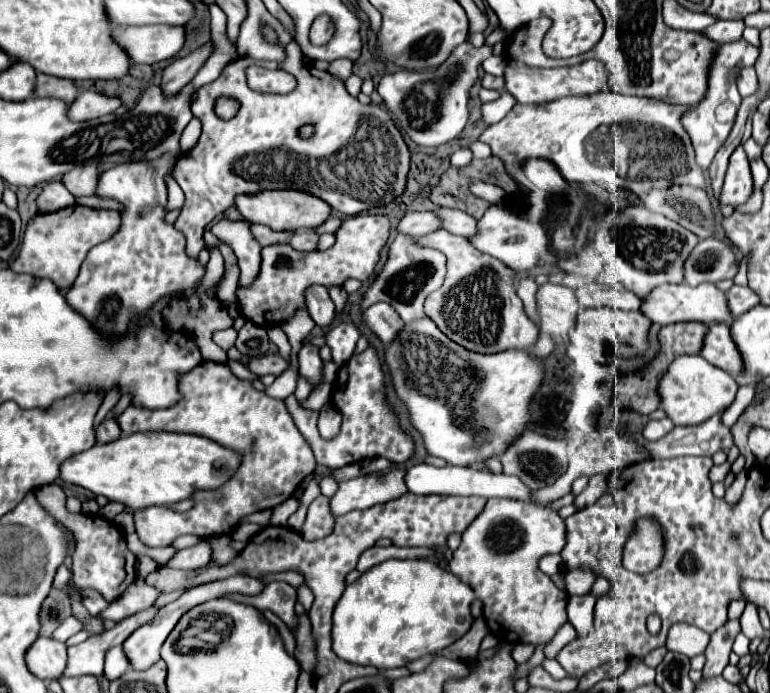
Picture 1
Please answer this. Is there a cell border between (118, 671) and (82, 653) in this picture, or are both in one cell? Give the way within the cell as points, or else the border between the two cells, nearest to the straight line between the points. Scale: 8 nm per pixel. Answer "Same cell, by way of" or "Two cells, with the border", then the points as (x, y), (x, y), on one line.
Two cells, with the border (103, 675), (104, 653), (107, 653), (107, 650), (109, 648), (112, 648), (113, 646), (122, 645)

